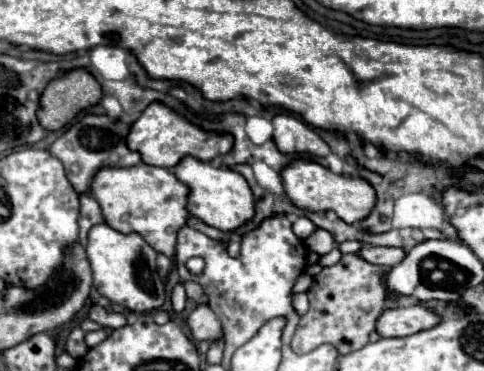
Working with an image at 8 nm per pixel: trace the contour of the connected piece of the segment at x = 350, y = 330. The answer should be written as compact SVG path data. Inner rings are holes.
M344 254L342 260L322 272L312 280L308 288L308 312L300 318L300 324L292 336L292 350L296 354L306 354L322 344L336 346L338 354L350 354L368 344L370 332L376 328L376 318L384 310L384 270L382 266L370 264L356 254Z

